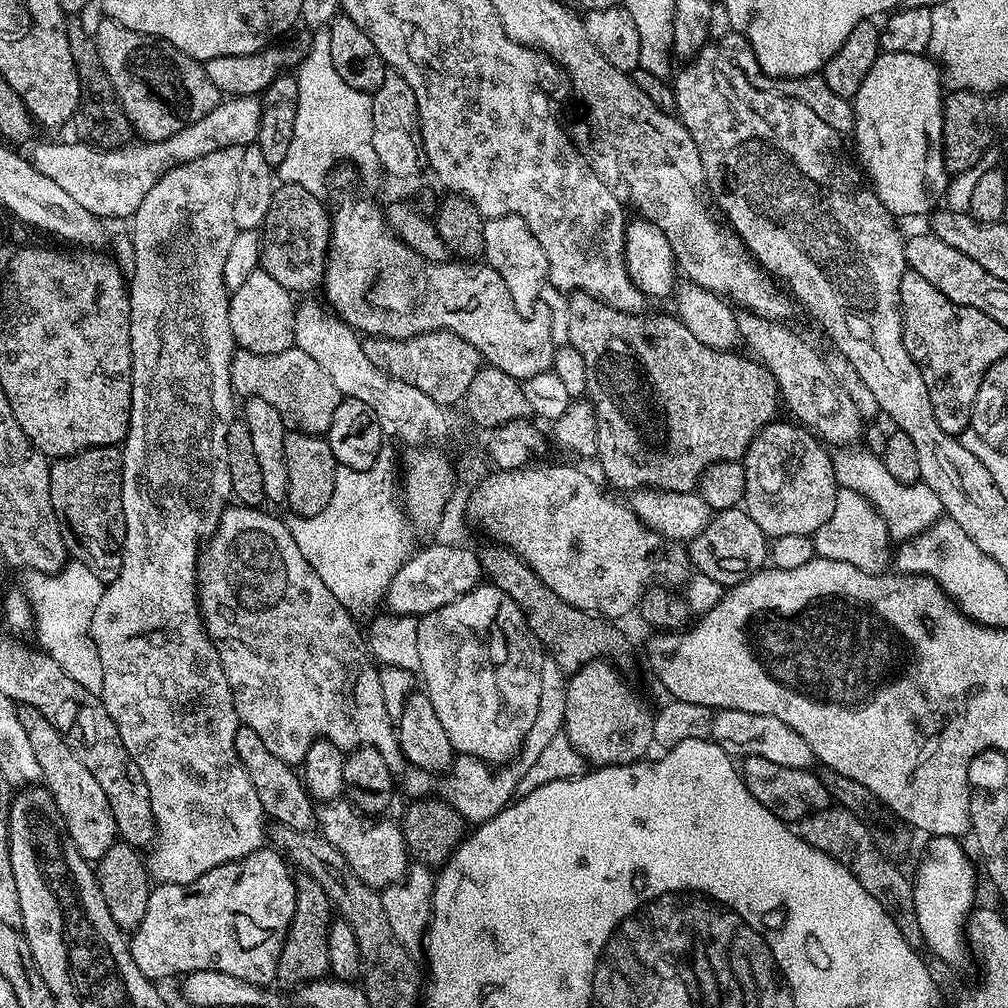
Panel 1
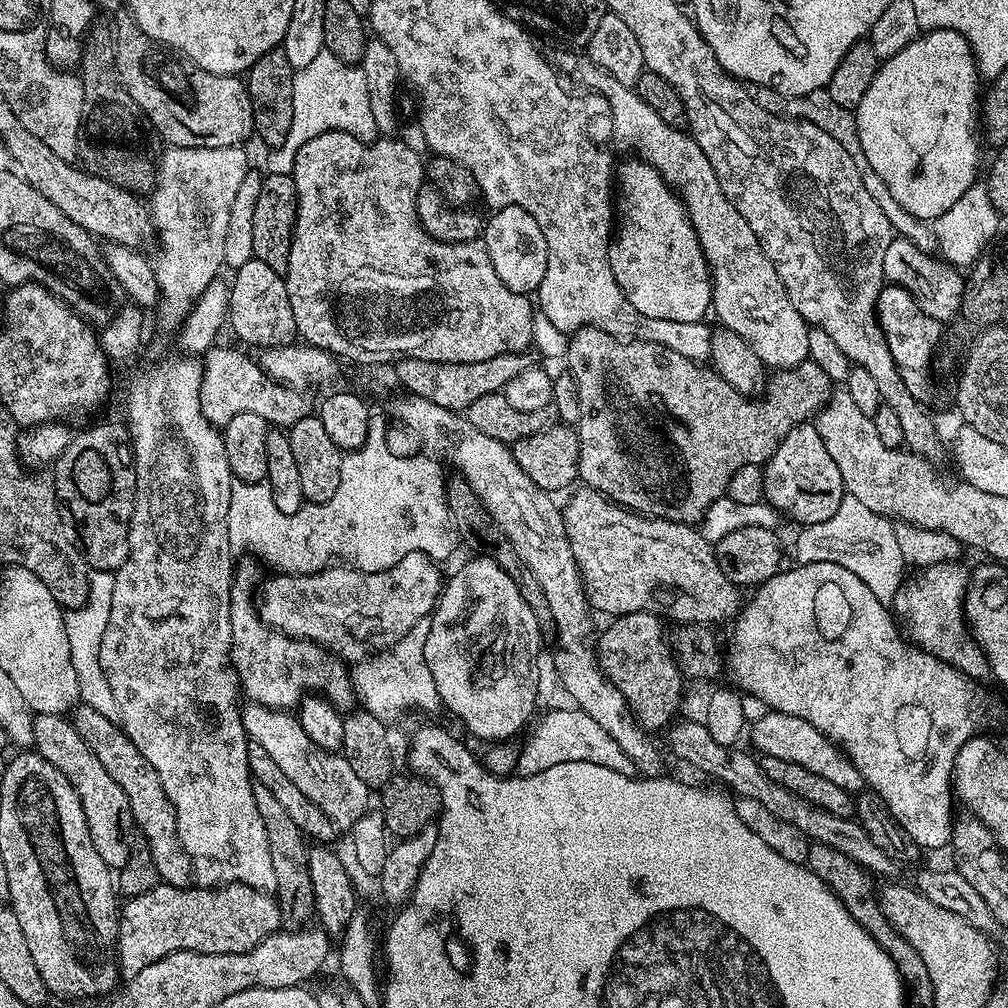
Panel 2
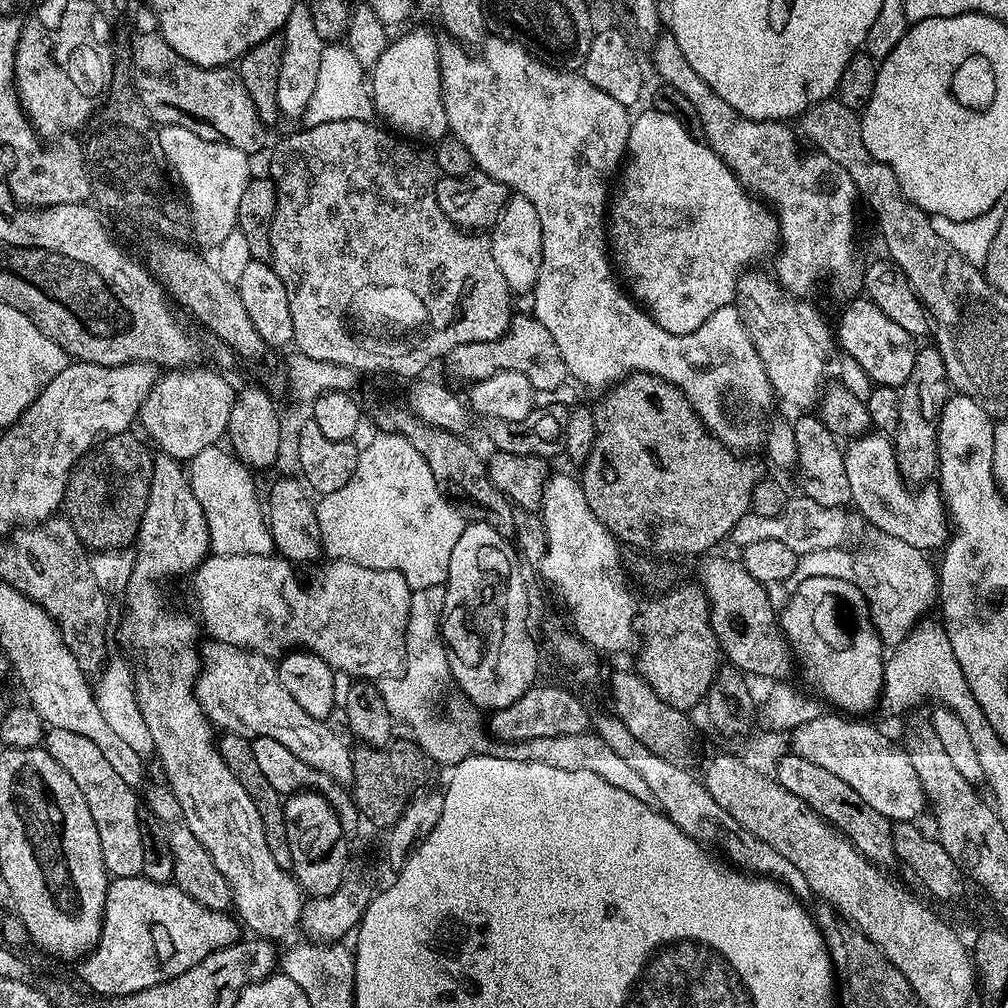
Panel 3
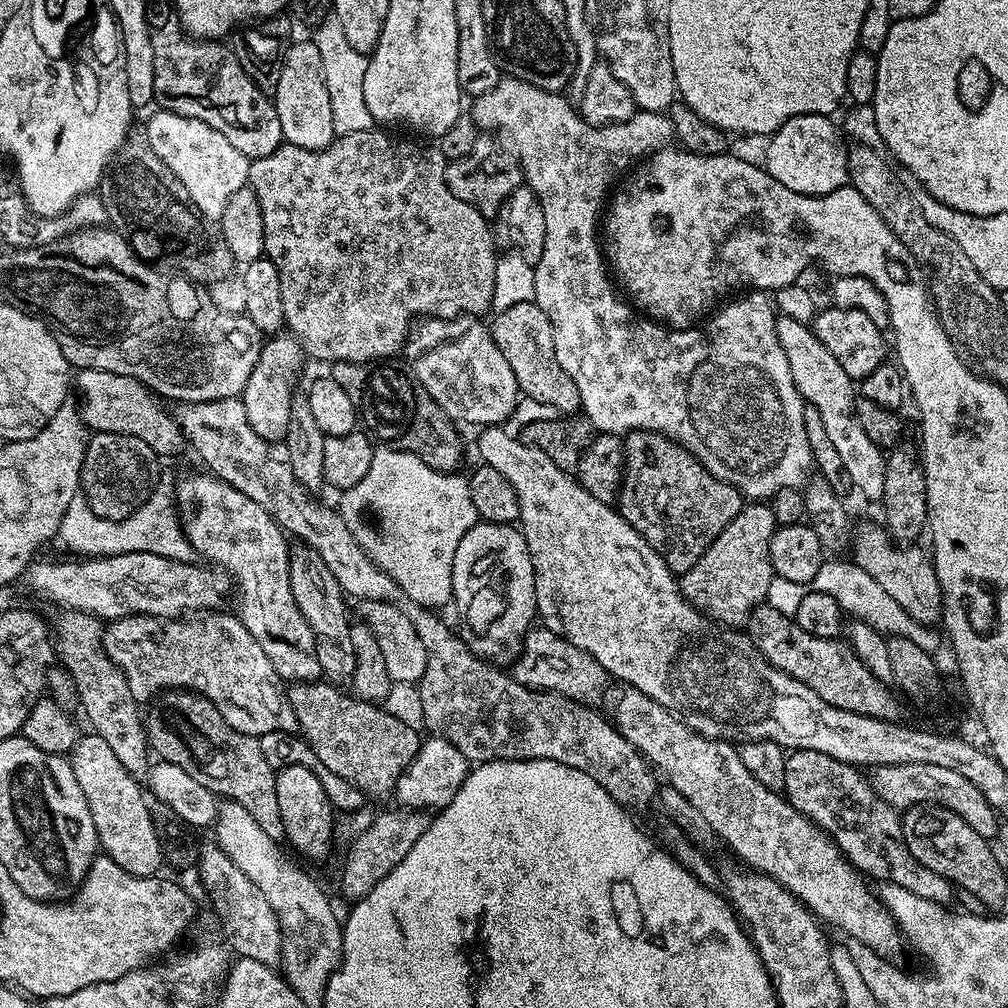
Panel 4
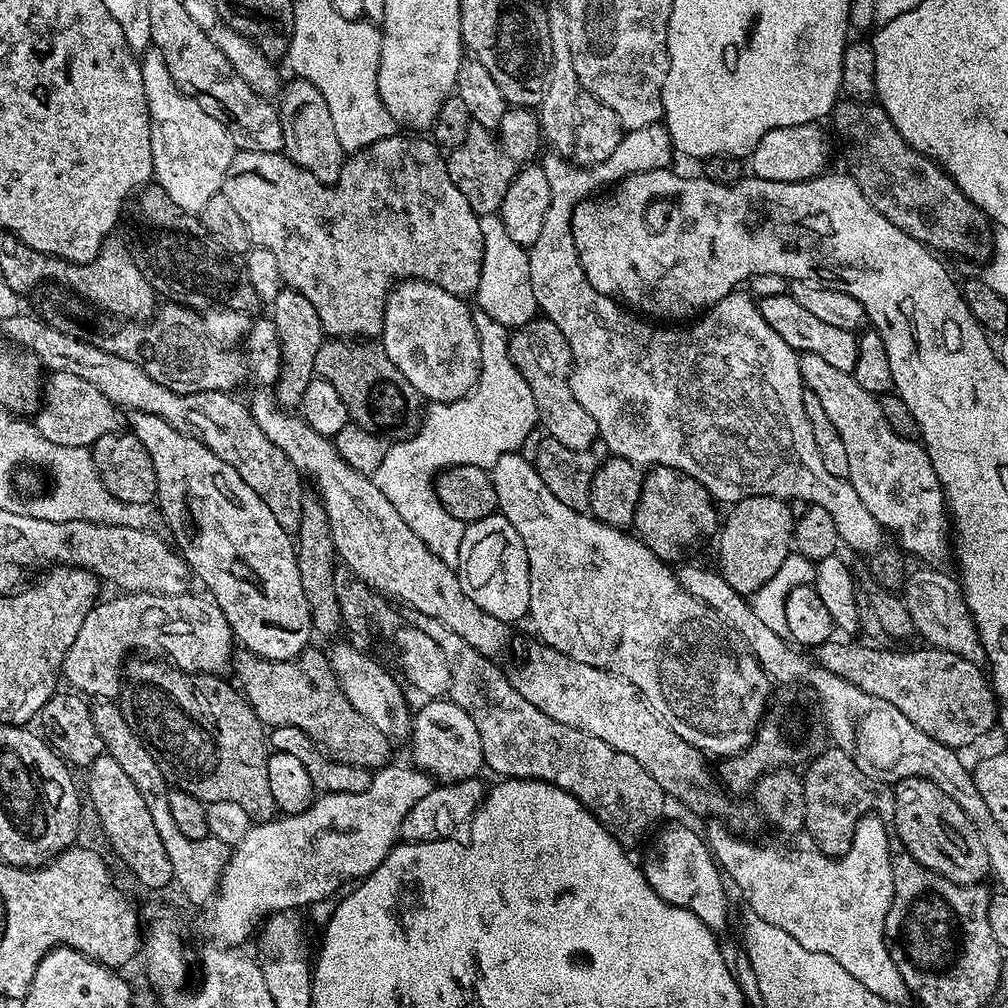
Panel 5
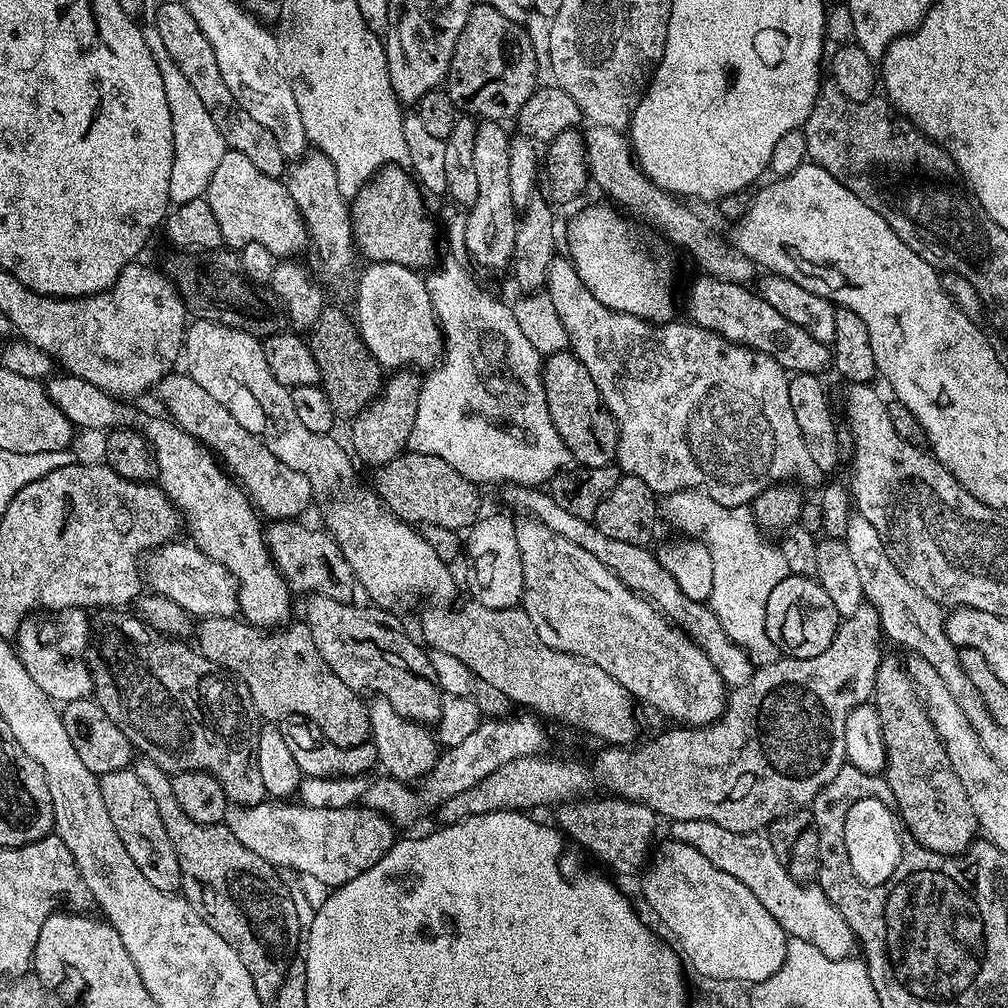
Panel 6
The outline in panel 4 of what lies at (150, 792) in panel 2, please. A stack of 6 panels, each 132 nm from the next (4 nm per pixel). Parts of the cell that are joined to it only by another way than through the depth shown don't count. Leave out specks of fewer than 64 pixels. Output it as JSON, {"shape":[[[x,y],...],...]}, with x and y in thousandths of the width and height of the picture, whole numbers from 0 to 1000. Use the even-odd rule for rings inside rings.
{"shape":[[[213,836],[198,837],[196,841],[196,862],[198,873],[204,884],[210,888],[210,899],[218,908],[218,917],[222,920],[221,936],[235,949],[243,948],[252,954],[260,954],[267,958],[278,956],[280,930],[278,916],[268,903],[268,895],[264,895],[264,887],[228,855],[228,851]]]}

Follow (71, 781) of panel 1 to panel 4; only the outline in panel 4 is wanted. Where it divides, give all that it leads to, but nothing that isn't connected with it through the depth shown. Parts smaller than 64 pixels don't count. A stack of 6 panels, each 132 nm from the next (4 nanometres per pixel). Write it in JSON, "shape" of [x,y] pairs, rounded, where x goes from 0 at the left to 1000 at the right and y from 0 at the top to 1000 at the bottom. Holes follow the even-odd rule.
{"shape":[[[94,728],[80,729],[66,751],[68,760],[85,788],[85,800],[89,800],[89,812],[93,812],[95,836],[121,863],[134,869],[154,869],[164,856],[163,844],[159,841],[159,829],[151,817],[148,795],[144,783],[136,771],[131,770],[117,756],[113,744]]]}

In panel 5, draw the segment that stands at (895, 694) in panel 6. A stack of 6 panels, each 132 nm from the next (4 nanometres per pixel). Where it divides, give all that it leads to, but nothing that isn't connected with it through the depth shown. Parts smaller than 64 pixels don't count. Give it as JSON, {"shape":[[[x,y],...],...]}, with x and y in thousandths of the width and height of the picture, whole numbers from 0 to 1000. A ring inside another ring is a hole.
{"shape":[[[916,770],[892,775],[887,782],[884,806],[883,817],[888,832],[890,829],[897,840],[894,842],[915,859],[947,877],[970,877],[977,872],[976,868],[981,868],[978,839],[974,839],[974,831],[970,831],[970,823],[966,823],[966,815],[962,815],[962,812],[954,808],[954,800],[950,800],[942,788],[935,788],[927,776]]]}

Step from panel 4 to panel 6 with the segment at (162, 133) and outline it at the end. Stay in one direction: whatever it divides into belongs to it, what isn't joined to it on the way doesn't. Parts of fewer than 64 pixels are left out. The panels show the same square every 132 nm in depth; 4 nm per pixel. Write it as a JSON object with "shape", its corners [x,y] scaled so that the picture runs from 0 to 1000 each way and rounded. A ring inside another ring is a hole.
{"shape":[[[154,23],[142,25],[145,46],[149,46],[149,54],[153,54],[153,62],[161,73],[161,85],[165,89],[165,101],[169,101],[169,117],[173,129],[173,169],[169,169],[169,199],[172,203],[188,200],[192,196],[202,194],[206,189],[208,177],[212,177],[212,169],[216,161],[220,161],[224,144],[216,125],[212,125],[212,117],[208,109],[204,109],[200,97],[188,85],[185,73],[177,69],[173,58],[161,43],[161,34],[157,34]]]}

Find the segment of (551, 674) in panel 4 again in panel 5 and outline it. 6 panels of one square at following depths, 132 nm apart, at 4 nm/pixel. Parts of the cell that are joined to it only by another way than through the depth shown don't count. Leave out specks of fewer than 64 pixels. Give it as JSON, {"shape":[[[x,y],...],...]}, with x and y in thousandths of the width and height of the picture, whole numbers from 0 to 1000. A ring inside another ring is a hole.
{"shape":[[[254,388],[258,389],[252,390],[250,397],[248,396],[252,419],[256,419],[260,431],[264,431],[264,435],[268,435],[268,438],[272,438],[272,442],[276,442],[276,446],[280,446],[284,454],[288,454],[295,469],[303,468],[310,475],[309,483],[323,502],[323,514],[327,518],[327,530],[331,534],[334,553],[378,592],[386,591],[389,595],[398,595],[405,603],[415,605],[427,613],[435,613],[438,621],[446,621],[446,625],[450,625],[450,629],[465,638],[474,649],[496,653],[494,651],[503,645],[504,638],[508,635],[508,627],[504,624],[507,623],[505,616],[482,609],[477,603],[470,601],[466,593],[462,593],[453,564],[442,563],[438,556],[427,547],[423,538],[419,538],[419,534],[415,534],[415,530],[411,530],[411,526],[407,526],[407,522],[399,518],[399,510],[391,506],[390,500],[383,495],[383,490],[379,490],[379,486],[375,486],[368,472],[360,472],[343,462],[332,439],[326,434],[308,427],[308,423],[303,421],[297,412],[277,404],[269,388]]]}

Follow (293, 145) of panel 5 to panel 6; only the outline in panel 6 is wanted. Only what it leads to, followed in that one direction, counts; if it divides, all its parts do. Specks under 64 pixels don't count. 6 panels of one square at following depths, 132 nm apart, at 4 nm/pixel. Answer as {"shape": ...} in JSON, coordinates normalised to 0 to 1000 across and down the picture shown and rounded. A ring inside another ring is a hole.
{"shape":[[[307,149],[285,168],[284,182],[286,191],[292,196],[302,223],[306,225],[306,237],[309,249],[313,249],[313,258],[321,269],[321,274],[341,290],[350,285],[355,274],[355,248],[349,237],[349,215],[346,199],[335,188],[335,175],[323,153]]]}

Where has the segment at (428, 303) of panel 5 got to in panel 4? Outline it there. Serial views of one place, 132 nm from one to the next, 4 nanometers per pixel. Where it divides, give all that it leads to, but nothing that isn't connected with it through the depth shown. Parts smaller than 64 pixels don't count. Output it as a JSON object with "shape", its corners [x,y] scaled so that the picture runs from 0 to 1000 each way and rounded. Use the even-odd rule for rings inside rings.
{"shape":[[[422,314],[406,326],[401,355],[420,386],[451,420],[499,422],[500,416],[511,407],[512,396],[517,396],[516,380],[510,367],[506,367],[506,359],[502,359],[498,347],[494,347],[485,322],[479,316]]]}

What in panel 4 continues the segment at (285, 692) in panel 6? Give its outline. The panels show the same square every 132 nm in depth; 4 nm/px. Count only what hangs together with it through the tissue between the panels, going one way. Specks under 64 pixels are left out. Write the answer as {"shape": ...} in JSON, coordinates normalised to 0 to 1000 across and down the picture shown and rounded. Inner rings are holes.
{"shape":[[[294,677],[285,684],[286,695],[294,709],[297,729],[306,735],[312,748],[315,748],[315,753],[325,763],[335,768],[335,772],[343,772],[343,776],[355,780],[355,784],[359,784],[363,792],[388,791],[392,787],[395,772],[417,747],[419,730],[416,730],[399,711],[384,706],[376,697],[355,694],[352,689],[337,686],[341,685],[328,677]]]}

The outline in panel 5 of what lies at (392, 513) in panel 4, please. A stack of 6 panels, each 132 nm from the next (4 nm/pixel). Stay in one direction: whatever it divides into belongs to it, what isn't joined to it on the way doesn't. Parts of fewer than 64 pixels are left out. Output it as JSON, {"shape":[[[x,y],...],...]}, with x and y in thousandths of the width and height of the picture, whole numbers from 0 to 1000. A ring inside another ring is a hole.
{"shape":[[[475,308],[468,310],[468,318],[476,336],[475,381],[457,397],[446,398],[444,401],[426,400],[409,436],[390,439],[383,446],[383,454],[379,454],[379,462],[375,462],[375,466],[368,471],[375,486],[379,486],[379,490],[383,490],[383,495],[390,500],[391,506],[399,510],[399,518],[403,518],[403,522],[407,522],[407,526],[411,526],[411,530],[415,530],[415,534],[419,534],[419,538],[423,538],[427,547],[444,563],[452,563],[454,546],[462,521],[459,516],[441,508],[438,502],[436,494],[433,493],[431,470],[454,460],[487,465],[488,461],[494,458],[494,454],[498,454],[498,450],[516,448],[524,437],[524,432],[534,425],[530,391],[522,375],[518,375],[514,363],[510,363],[510,359],[504,354],[505,326]]]}

